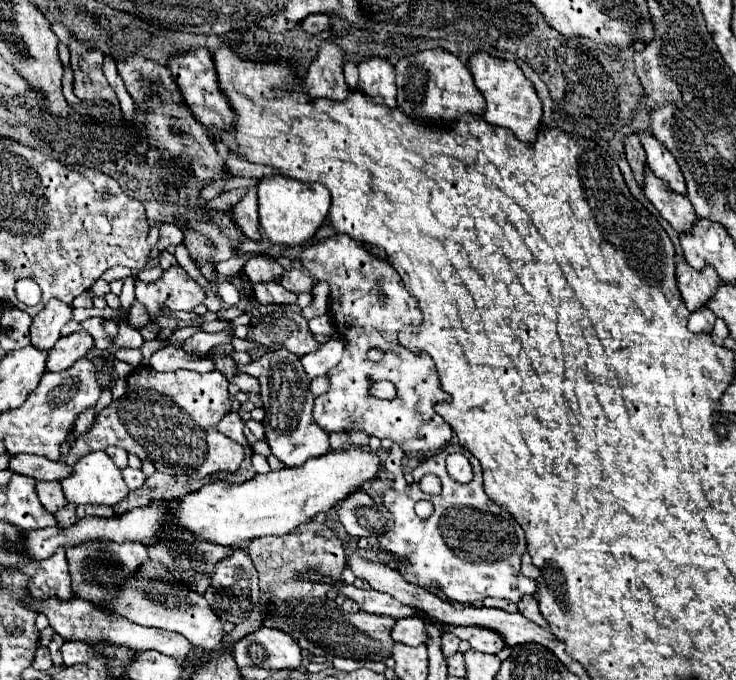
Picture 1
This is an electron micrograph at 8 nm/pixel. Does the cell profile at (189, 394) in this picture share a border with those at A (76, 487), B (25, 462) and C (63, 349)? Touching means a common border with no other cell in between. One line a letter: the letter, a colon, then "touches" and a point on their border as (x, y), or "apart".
A: touches (85, 455)
B: touches (65, 462)
C: apart

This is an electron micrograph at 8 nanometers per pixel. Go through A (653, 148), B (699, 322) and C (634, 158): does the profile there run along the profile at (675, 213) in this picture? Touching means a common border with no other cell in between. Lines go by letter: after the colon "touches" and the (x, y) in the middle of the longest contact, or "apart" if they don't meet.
A: touches (663, 180)
B: apart
C: touches (644, 174)

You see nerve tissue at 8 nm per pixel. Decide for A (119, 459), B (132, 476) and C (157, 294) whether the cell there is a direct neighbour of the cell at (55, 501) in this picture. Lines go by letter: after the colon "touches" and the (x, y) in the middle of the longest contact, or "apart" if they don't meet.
A: apart
B: apart
C: apart

